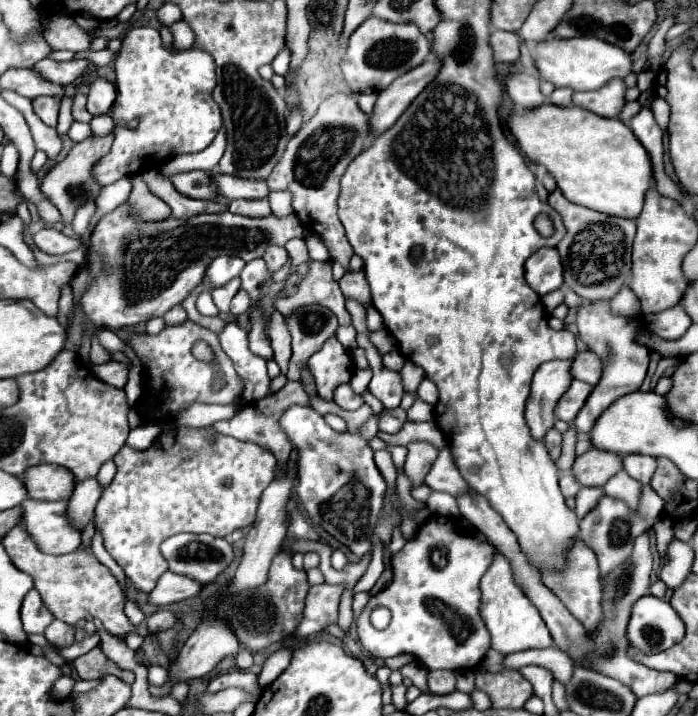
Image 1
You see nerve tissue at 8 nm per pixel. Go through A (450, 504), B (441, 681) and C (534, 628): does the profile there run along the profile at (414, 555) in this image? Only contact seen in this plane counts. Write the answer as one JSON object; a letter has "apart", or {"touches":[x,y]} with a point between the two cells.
{"A":{"touches":[444,516]},"B":{"touches":[441,669]},"C":{"touches":[480,592]}}

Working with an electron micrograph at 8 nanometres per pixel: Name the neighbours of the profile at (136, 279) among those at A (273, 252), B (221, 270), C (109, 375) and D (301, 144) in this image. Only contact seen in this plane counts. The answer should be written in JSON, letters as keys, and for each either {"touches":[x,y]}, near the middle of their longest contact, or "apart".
{"A":{"touches":[268,245]},"B":{"touches":[223,255]},"C":{"touches":[101,363]},"D":{"touches":[301,222]}}

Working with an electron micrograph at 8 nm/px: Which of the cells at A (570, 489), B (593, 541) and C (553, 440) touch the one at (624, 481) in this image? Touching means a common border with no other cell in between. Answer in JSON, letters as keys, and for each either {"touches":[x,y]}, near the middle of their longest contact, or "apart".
{"A":"apart","B":{"touches":[624,500]},"C":"apart"}

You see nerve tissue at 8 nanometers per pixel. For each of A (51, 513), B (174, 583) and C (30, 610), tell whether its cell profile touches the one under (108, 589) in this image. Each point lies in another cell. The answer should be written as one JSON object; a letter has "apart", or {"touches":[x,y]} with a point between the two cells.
{"A":{"touches":[42,549]},"B":"apart","C":{"touches":[44,603]}}

